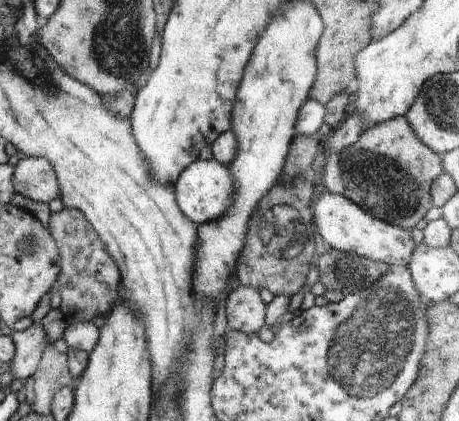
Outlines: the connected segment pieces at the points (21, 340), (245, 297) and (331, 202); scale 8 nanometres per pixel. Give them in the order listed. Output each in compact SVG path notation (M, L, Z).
M34 323L30 327L14 331L15 355L10 370L14 378L26 380L38 368L44 349L50 344L42 324Z
M240 285L232 289L226 298L227 326L235 331L251 335L265 325L267 305L260 292L253 286Z
M325 189L318 190L313 201L313 213L317 232L332 249L371 258L396 268L407 265L411 259L416 244L410 230L374 218L345 196L335 195Z

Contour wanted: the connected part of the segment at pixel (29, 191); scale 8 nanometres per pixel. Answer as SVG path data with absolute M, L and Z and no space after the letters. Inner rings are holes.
M26 157L14 166L14 190L36 202L52 202L58 198L58 183L50 161L42 157Z

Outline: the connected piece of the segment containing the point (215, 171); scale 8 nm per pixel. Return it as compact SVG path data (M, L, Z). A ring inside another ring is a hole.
M214 158L196 159L182 171L179 180L173 184L173 189L182 214L197 225L216 221L217 218L225 215L230 201L233 201L233 178L229 168Z

